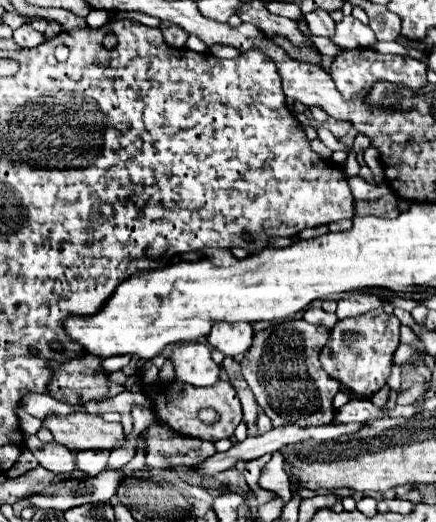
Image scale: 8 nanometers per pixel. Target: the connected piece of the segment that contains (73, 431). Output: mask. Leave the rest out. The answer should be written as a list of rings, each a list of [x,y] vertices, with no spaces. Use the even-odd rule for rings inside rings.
[[[75,413],[67,417],[47,417],[43,425],[53,433],[55,441],[67,449],[111,451],[125,437],[121,423],[107,423],[99,415]]]

